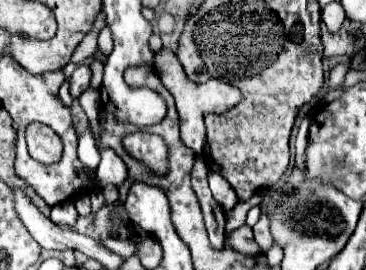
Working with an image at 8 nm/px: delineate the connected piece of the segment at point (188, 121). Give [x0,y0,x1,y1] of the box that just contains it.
[155,48,241,154]

